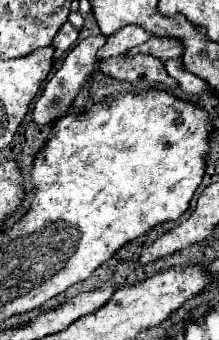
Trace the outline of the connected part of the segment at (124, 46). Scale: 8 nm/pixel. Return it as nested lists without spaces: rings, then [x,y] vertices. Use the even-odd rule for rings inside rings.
[[[126,26],[122,30],[118,30],[116,34],[112,34],[106,44],[100,48],[98,58],[106,60],[106,58],[114,58],[114,56],[122,56],[126,54],[130,48],[140,46],[142,42],[146,42],[150,38],[150,34],[142,28],[142,26]]]

